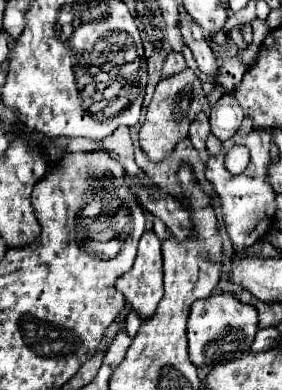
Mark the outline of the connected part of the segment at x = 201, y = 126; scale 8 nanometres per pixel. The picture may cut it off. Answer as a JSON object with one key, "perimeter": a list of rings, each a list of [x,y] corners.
{"perimeter":[[[202,111],[196,115],[194,123],[190,125],[190,141],[198,151],[202,151],[206,147],[204,143],[208,135],[210,135],[210,121],[208,121],[208,115]]]}

